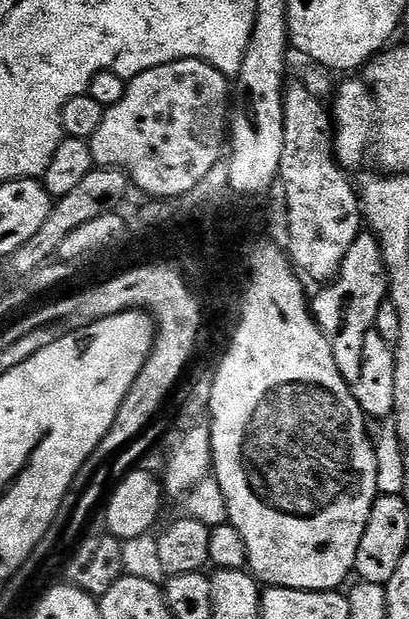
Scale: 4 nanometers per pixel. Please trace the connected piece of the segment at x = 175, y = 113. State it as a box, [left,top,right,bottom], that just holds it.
[91,59,233,201]

